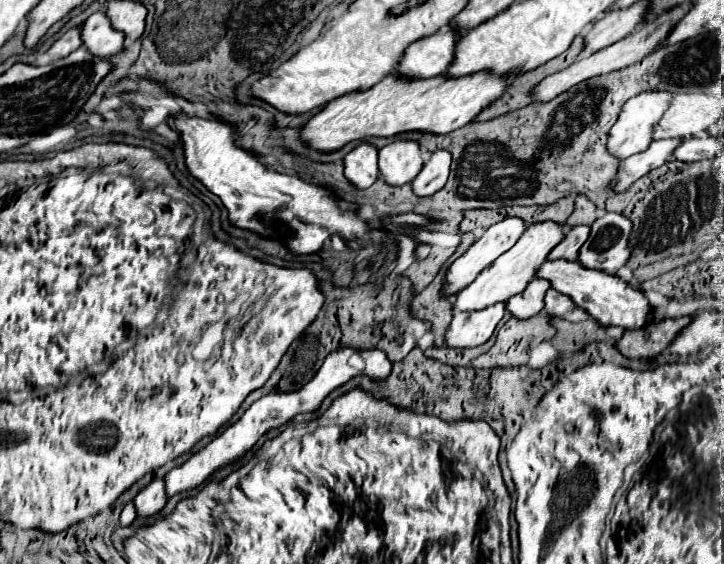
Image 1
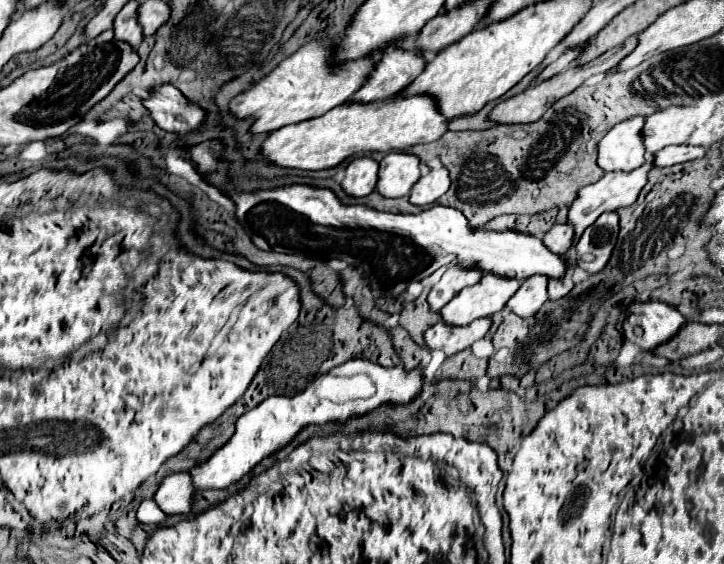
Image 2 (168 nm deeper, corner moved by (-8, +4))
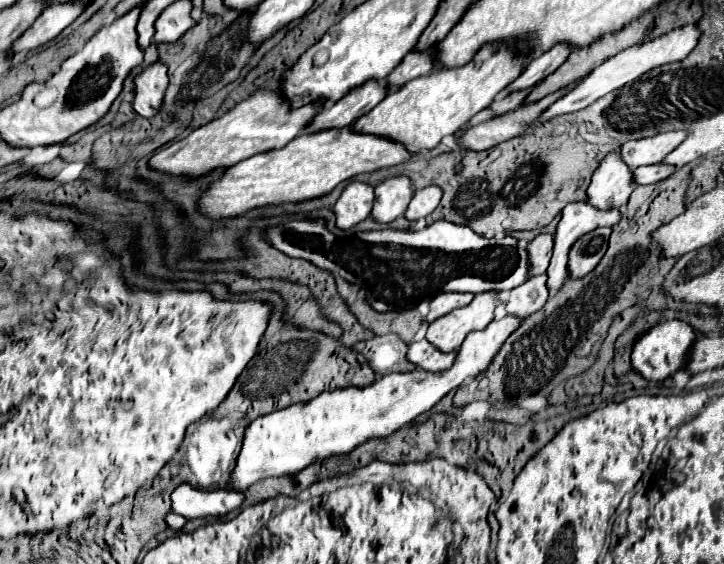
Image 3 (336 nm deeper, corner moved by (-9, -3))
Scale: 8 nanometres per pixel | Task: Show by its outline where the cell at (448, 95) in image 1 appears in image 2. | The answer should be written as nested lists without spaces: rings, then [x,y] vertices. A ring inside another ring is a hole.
[[[431,94],[393,96],[383,102],[345,102],[323,116],[283,126],[269,134],[263,142],[263,156],[279,166],[301,170],[333,168],[349,156],[365,152],[403,150],[407,146],[439,140],[449,130],[449,118],[439,114],[437,102]]]

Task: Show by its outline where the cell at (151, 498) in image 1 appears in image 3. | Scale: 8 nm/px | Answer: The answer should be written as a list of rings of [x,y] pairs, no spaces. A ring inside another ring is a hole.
[[[188,483],[176,487],[172,493],[172,511],[184,515],[186,519],[196,517],[218,517],[232,509],[238,509],[244,501],[244,491],[234,489],[214,489],[200,491]]]

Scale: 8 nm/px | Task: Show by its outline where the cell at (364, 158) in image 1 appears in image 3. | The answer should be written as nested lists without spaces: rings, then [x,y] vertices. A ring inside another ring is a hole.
[[[358,181],[350,183],[336,201],[336,205],[332,207],[336,215],[336,227],[348,231],[354,225],[358,225],[370,215],[372,203],[374,203],[374,189],[370,185]]]

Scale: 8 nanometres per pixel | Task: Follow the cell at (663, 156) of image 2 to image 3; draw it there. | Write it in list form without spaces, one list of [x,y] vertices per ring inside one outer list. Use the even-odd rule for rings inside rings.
[[[662,163],[644,165],[644,167],[638,167],[632,171],[632,179],[636,185],[650,185],[650,183],[658,183],[660,179],[666,179],[674,171],[676,171],[676,167],[662,165]]]

